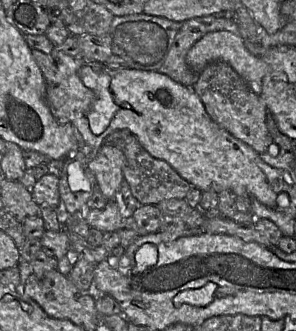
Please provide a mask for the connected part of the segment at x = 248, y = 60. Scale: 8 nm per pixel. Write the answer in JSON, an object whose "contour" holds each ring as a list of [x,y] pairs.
{"contour":[[[226,30],[207,33],[186,55],[187,65],[196,73],[210,62],[229,64],[254,93],[261,94],[269,65],[246,48],[239,33]]]}

